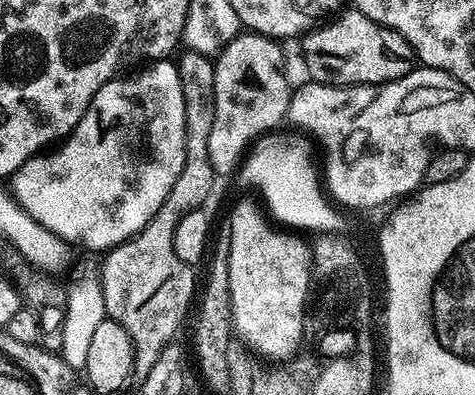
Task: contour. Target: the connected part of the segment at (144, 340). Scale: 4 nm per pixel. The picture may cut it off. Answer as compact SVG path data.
M184 50L180 57L175 57L174 63L178 70L178 78L182 82L182 102L186 106L186 162L182 174L178 174L178 182L166 194L162 206L158 206L158 214L142 226L142 230L134 234L129 240L123 240L121 244L115 244L113 248L103 253L104 261L100 264L100 277L98 283L104 299L104 314L107 319L118 322L130 334L132 349L134 349L135 367L141 377L146 377L151 368L158 361L164 348L173 343L176 331L188 312L188 303L193 303L192 291L197 291L196 276L193 265L182 262L178 254L174 254L174 230L178 228L178 222L189 212L191 208L199 208L205 203L208 191L212 188L214 173L210 162L210 129L214 124L214 70L216 65L211 55Z

